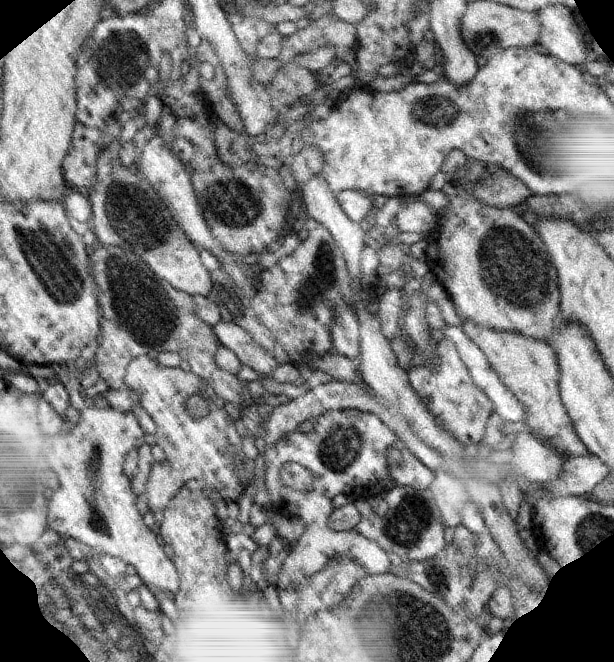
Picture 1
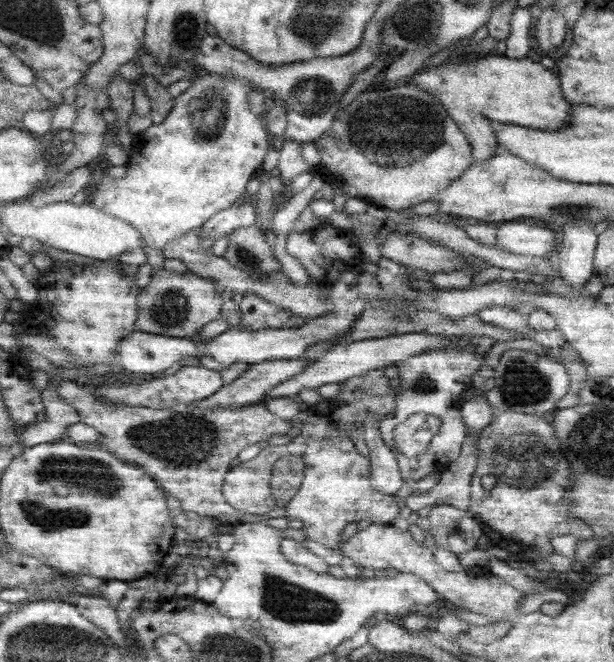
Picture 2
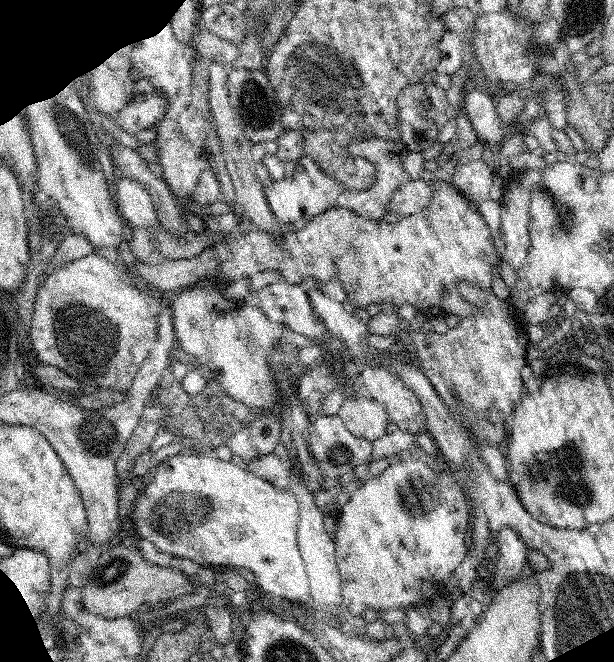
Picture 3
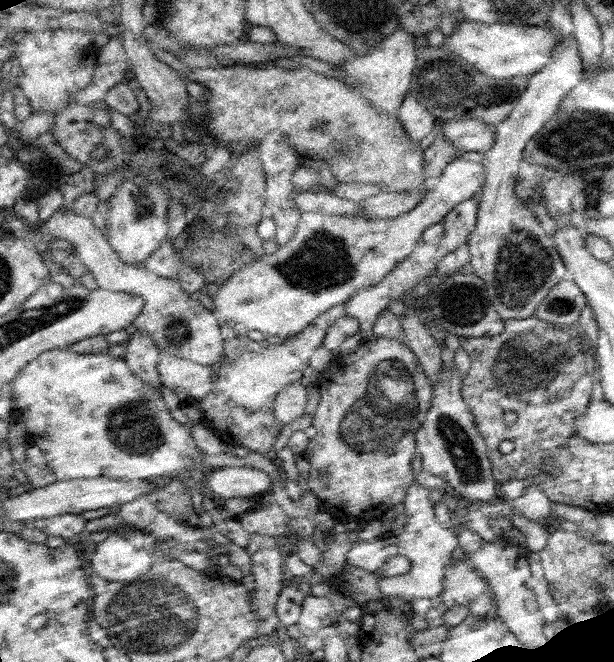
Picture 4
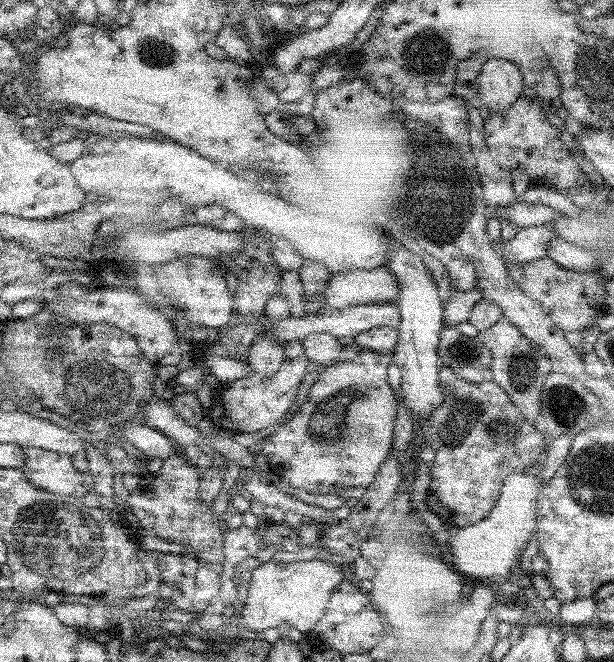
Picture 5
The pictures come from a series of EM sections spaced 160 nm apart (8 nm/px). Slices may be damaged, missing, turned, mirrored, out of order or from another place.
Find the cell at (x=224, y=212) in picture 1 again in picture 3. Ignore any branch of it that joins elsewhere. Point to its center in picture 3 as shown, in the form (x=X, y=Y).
(x=338, y=450)

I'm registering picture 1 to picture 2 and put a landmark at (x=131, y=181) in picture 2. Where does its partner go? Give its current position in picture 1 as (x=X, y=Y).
(x=315, y=100)

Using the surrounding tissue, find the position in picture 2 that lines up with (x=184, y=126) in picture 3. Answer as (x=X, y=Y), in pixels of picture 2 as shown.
(x=546, y=317)

